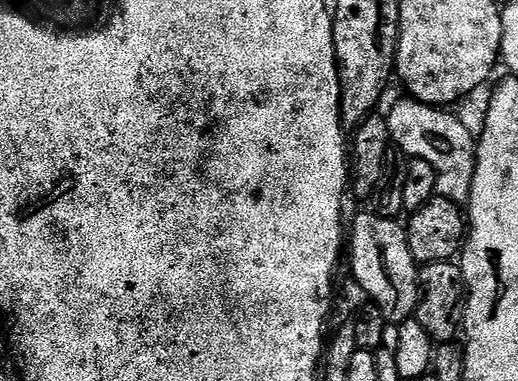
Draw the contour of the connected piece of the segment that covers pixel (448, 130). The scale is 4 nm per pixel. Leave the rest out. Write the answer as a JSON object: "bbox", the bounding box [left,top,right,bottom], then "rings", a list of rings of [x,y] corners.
{"bbox":[398,98,477,201],"rings":[[[415,98],[407,99],[400,104],[400,132],[398,128],[398,144],[400,140],[400,148],[405,152],[405,157],[422,158],[426,162],[430,162],[430,166],[434,166],[436,171],[436,190],[439,195],[444,196],[447,200],[467,201],[474,182],[477,137],[458,117],[451,116],[448,113],[451,111],[434,104],[424,104],[421,100]]]}

